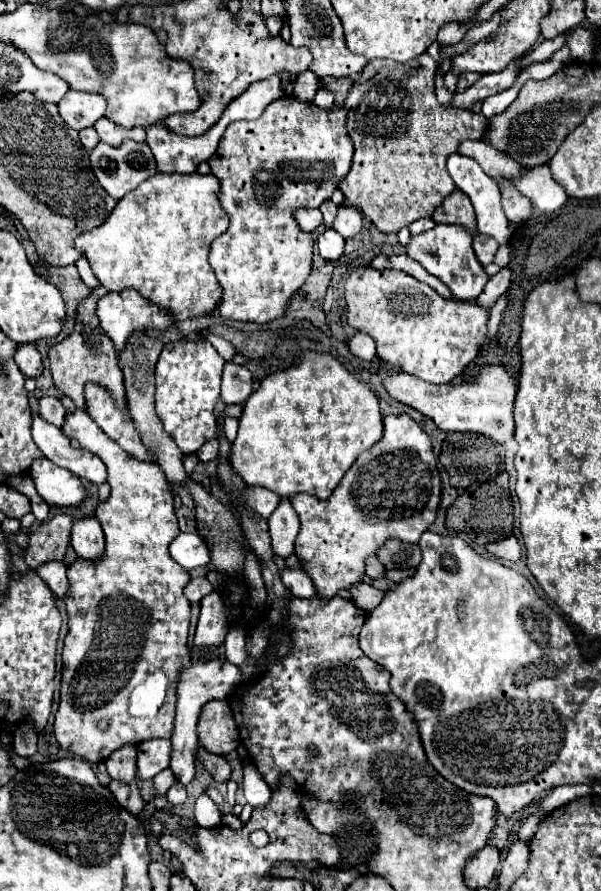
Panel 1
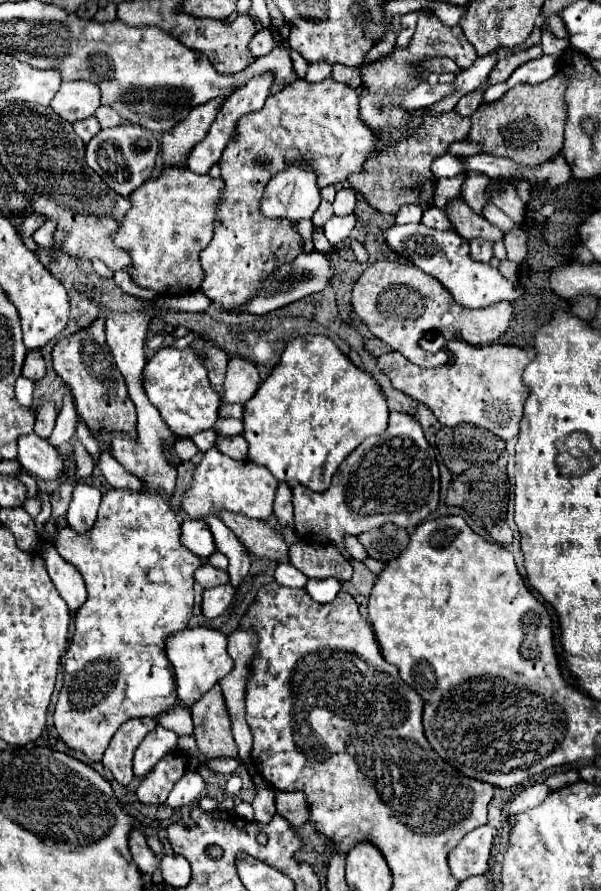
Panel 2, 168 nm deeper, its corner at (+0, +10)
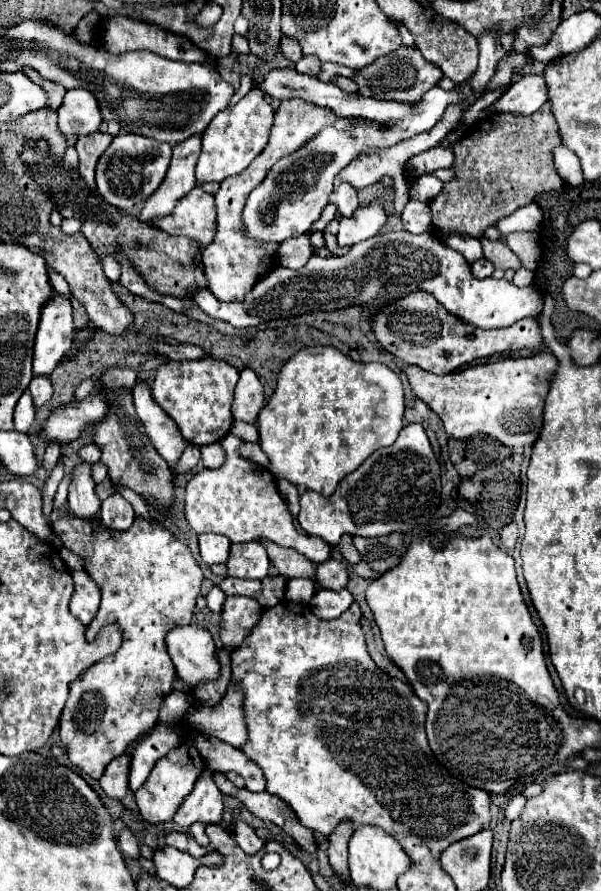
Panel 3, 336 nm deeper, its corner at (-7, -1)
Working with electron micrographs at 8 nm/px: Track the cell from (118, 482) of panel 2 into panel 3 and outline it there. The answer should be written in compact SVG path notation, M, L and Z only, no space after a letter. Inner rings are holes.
M229 433L221 439L221 445L227 453L227 461L219 469L203 469L187 483L185 497L185 515L191 529L201 533L219 533L231 539L231 543L259 541L267 539L283 547L293 547L315 563L323 563L329 559L329 545L319 537L299 535L293 523L293 517L287 509L287 503L281 499L275 489L275 477L263 465L243 461L237 449L243 441Z

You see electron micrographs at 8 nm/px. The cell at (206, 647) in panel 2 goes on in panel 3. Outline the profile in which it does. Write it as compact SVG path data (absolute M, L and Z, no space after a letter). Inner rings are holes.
M195 625L173 627L167 637L167 649L177 669L177 677L189 687L219 677L215 643L207 629Z

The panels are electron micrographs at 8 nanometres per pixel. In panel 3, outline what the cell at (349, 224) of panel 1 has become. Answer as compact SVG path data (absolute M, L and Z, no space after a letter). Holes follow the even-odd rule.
M341 183L335 191L335 207L341 215L353 215L353 211L357 209L357 191L353 185L349 183Z

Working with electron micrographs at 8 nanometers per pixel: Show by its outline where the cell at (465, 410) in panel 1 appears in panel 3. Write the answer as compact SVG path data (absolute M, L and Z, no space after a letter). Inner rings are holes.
M551 351L523 359L507 357L493 363L479 363L449 375L433 375L417 367L405 369L413 393L441 417L447 435L467 439L473 433L485 433L507 447L531 447L537 441L555 371L557 359Z

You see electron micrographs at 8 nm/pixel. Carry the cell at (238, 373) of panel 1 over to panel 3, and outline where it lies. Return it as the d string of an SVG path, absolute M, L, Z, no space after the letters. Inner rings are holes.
M243 369L239 383L235 387L233 417L237 421L255 423L261 407L263 407L263 385L251 369Z

